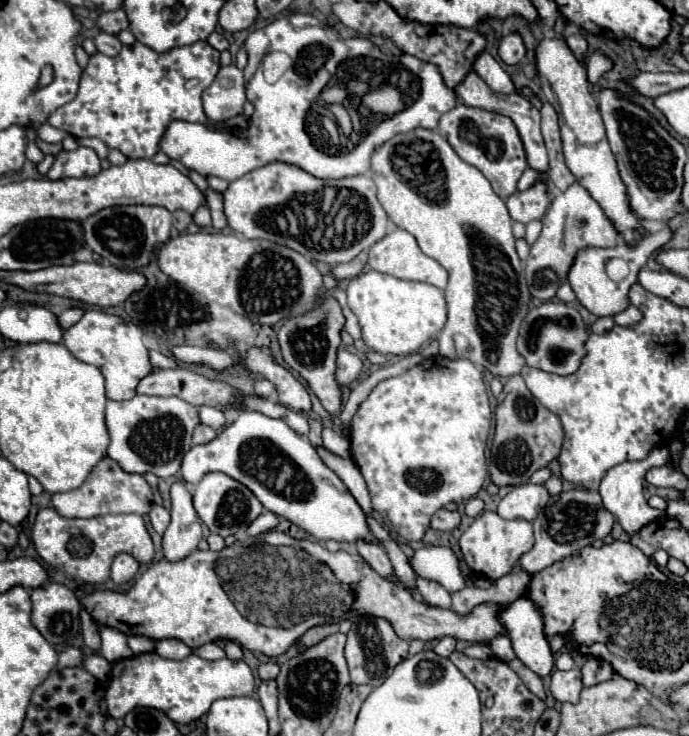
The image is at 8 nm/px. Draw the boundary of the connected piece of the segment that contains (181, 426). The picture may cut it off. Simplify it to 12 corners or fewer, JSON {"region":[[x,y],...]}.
{"region":[[177,397],[107,401],[107,449],[125,471],[179,473],[199,423]]}

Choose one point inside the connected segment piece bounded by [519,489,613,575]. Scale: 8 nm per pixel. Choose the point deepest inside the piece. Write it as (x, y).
(574, 519)

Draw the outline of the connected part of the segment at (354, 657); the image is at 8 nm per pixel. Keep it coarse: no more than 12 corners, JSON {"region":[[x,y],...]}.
{"region":[[355,617],[345,659],[355,685],[381,685],[409,643],[389,621]]}

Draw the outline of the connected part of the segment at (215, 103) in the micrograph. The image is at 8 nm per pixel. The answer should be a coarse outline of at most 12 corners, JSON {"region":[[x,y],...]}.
{"region":[[221,67],[203,91],[209,121],[225,123],[245,103],[243,71]]}

